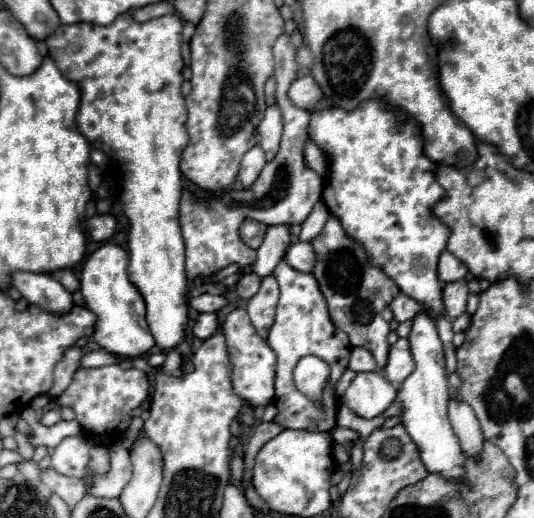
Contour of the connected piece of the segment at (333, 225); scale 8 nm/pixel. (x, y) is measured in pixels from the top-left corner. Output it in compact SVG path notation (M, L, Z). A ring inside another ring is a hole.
M334 214L328 216L324 230L312 240L312 246L316 252L316 266L312 274L318 280L318 286L328 302L332 322L348 334L351 346L368 348L378 366L384 366L390 348L386 340L390 326L382 318L382 310L392 302L392 298L400 294L398 286L384 274L382 268L370 264L364 246L344 232L340 220Z

